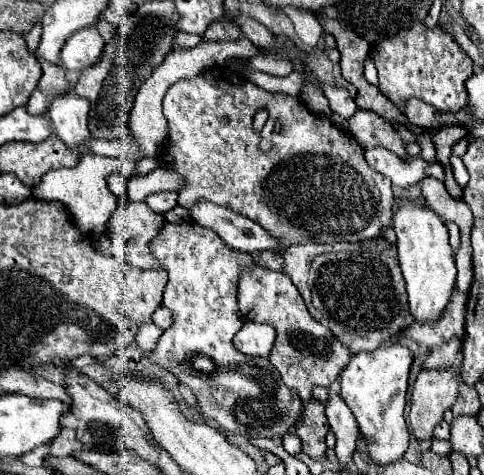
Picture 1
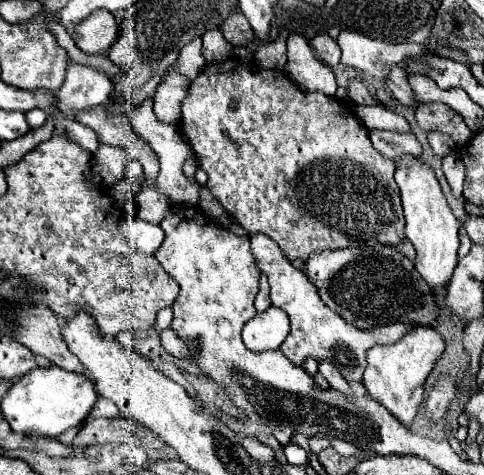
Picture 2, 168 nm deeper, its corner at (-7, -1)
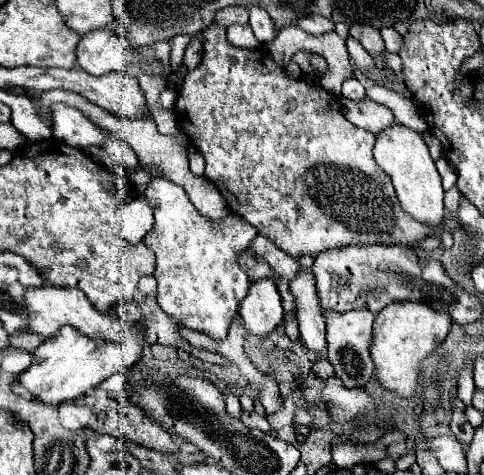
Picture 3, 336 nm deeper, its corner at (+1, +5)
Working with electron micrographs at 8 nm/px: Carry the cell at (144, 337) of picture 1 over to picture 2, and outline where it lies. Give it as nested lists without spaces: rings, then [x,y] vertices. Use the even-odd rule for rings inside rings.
[[[168,328],[168,330],[160,330],[160,342],[162,342],[164,350],[166,350],[168,354],[176,356],[176,358],[184,358],[184,356],[186,356],[186,352],[188,352],[186,344],[184,344],[184,342],[180,342],[180,340],[178,340],[178,336],[176,336],[170,328]]]

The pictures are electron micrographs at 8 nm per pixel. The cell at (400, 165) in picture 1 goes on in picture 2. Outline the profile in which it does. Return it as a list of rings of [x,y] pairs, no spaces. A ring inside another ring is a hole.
[[[372,130],[370,140],[372,140],[374,148],[390,160],[398,160],[406,154],[414,156],[414,158],[422,156],[422,146],[414,134],[396,134],[396,132],[386,132],[386,130]]]

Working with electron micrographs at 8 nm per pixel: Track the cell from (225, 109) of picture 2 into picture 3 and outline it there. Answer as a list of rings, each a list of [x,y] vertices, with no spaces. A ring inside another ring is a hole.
[[[210,24],[202,34],[202,46],[204,46],[204,56],[202,62],[194,68],[188,70],[188,74],[184,76],[182,82],[182,90],[178,94],[176,106],[174,106],[174,114],[176,114],[176,122],[182,128],[184,134],[188,134],[190,142],[196,146],[196,150],[202,152],[204,160],[206,160],[206,178],[212,180],[212,184],[218,188],[218,192],[224,196],[224,200],[228,202],[230,210],[234,214],[240,214],[244,220],[252,222],[252,226],[258,228],[260,236],[270,238],[276,246],[280,246],[280,250],[284,250],[286,254],[290,254],[292,258],[300,258],[304,254],[316,258],[320,252],[330,250],[330,248],[340,248],[340,246],[366,246],[366,244],[400,244],[400,246],[414,246],[420,240],[424,240],[426,236],[432,236],[440,230],[462,230],[466,232],[466,228],[462,226],[462,222],[456,216],[444,216],[444,220],[440,222],[440,228],[432,228],[428,224],[422,224],[418,220],[414,220],[412,216],[408,216],[394,192],[392,180],[390,176],[374,162],[372,158],[372,146],[376,136],[368,130],[362,130],[358,126],[354,126],[352,122],[348,122],[342,114],[342,106],[340,100],[326,92],[322,86],[318,84],[306,84],[304,80],[298,78],[288,78],[284,74],[284,68],[280,68],[272,56],[268,54],[266,48],[256,48],[256,50],[246,50],[246,48],[236,48],[234,44],[228,42],[226,36],[226,26],[218,26],[218,24]]]

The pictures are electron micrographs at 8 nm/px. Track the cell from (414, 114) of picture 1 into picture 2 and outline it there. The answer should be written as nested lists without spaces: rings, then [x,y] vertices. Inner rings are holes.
[[[392,66],[390,76],[388,76],[388,80],[386,80],[386,86],[390,88],[392,96],[394,96],[400,104],[404,104],[404,106],[408,106],[408,108],[416,108],[416,106],[418,106],[418,102],[416,102],[416,98],[414,98],[414,92],[412,92],[412,88],[410,88],[410,84],[408,84],[408,78],[406,78],[406,74],[404,74],[404,70],[402,70],[400,66]]]

